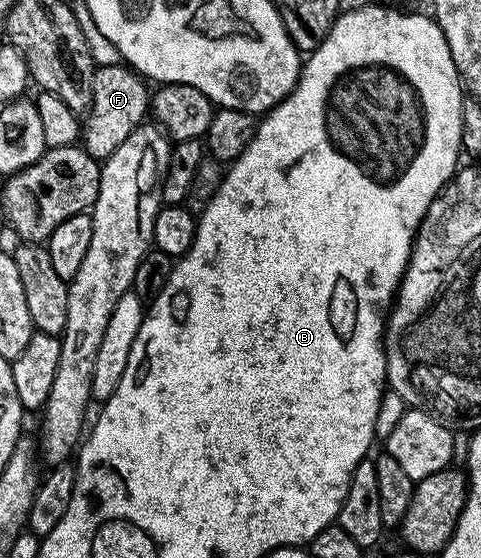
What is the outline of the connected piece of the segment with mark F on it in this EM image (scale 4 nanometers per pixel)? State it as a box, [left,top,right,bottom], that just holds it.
[83,65,151,160]

